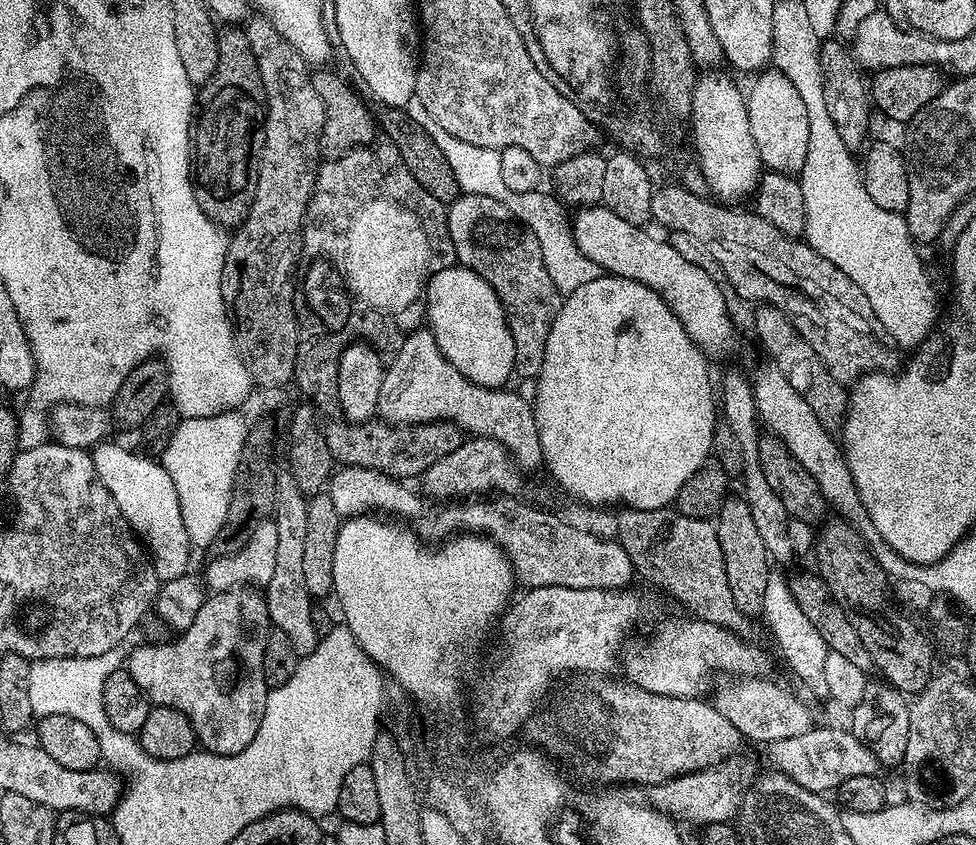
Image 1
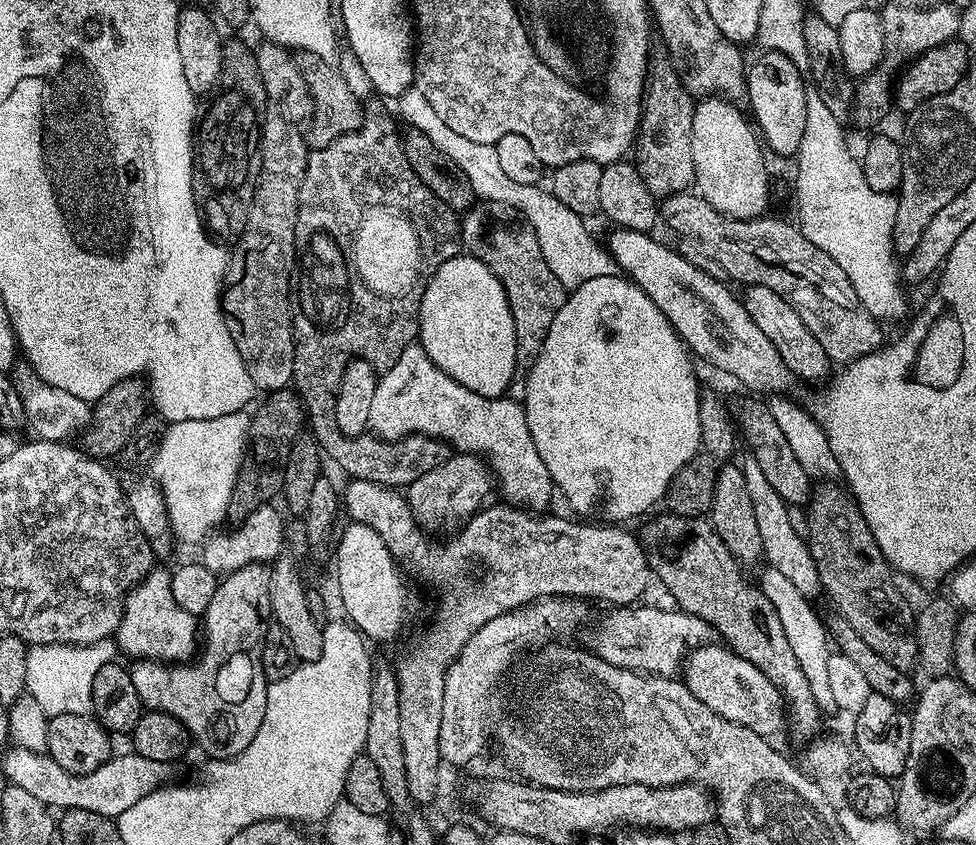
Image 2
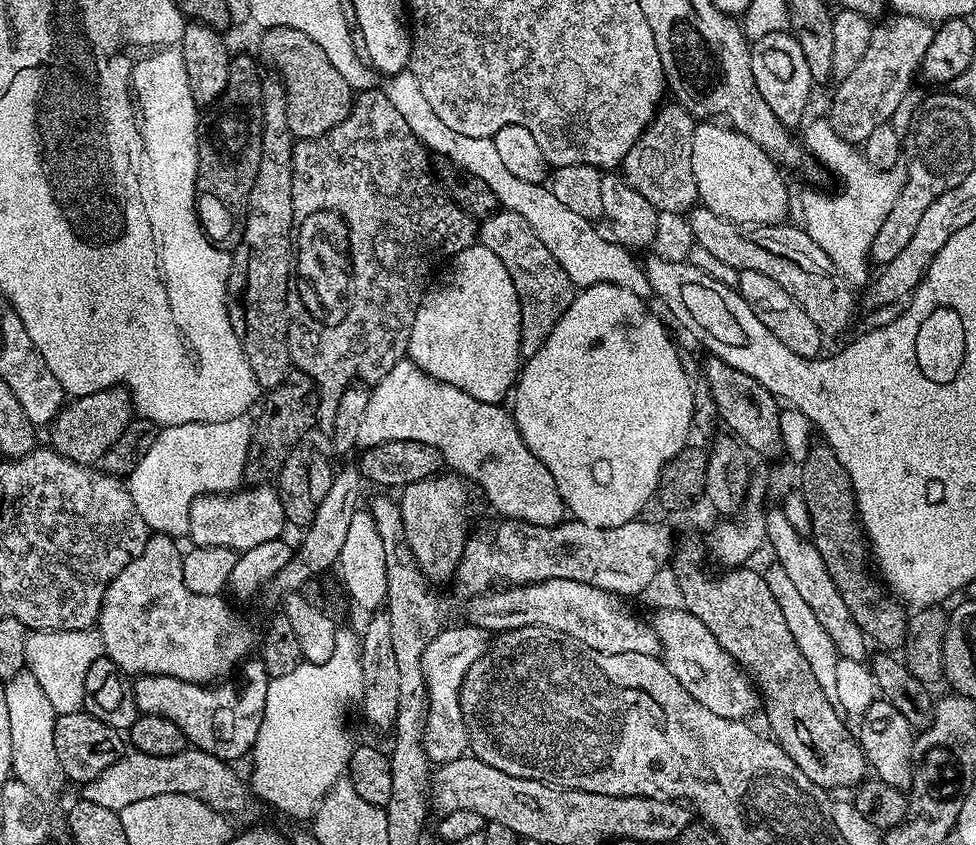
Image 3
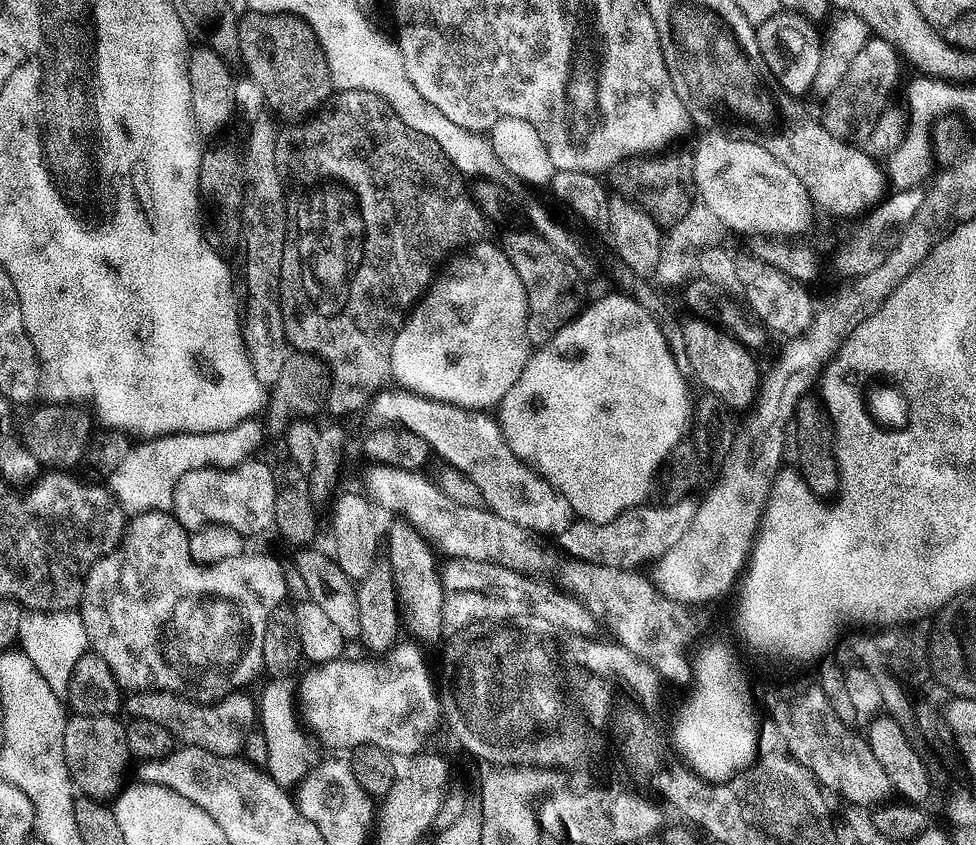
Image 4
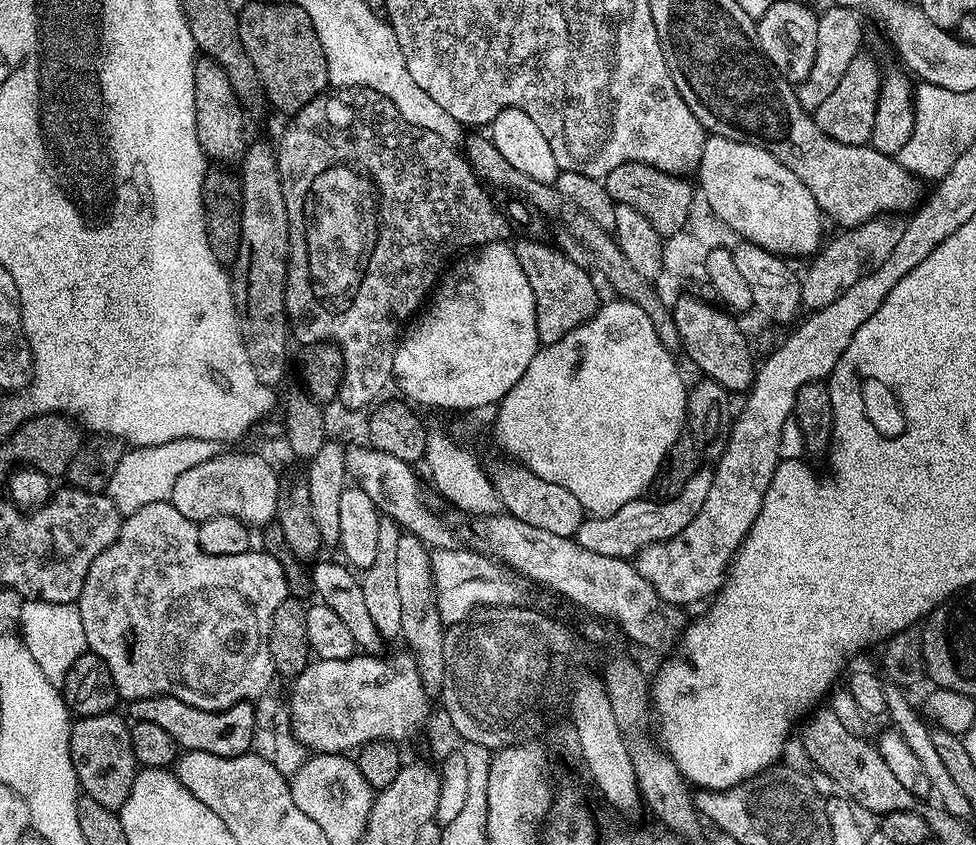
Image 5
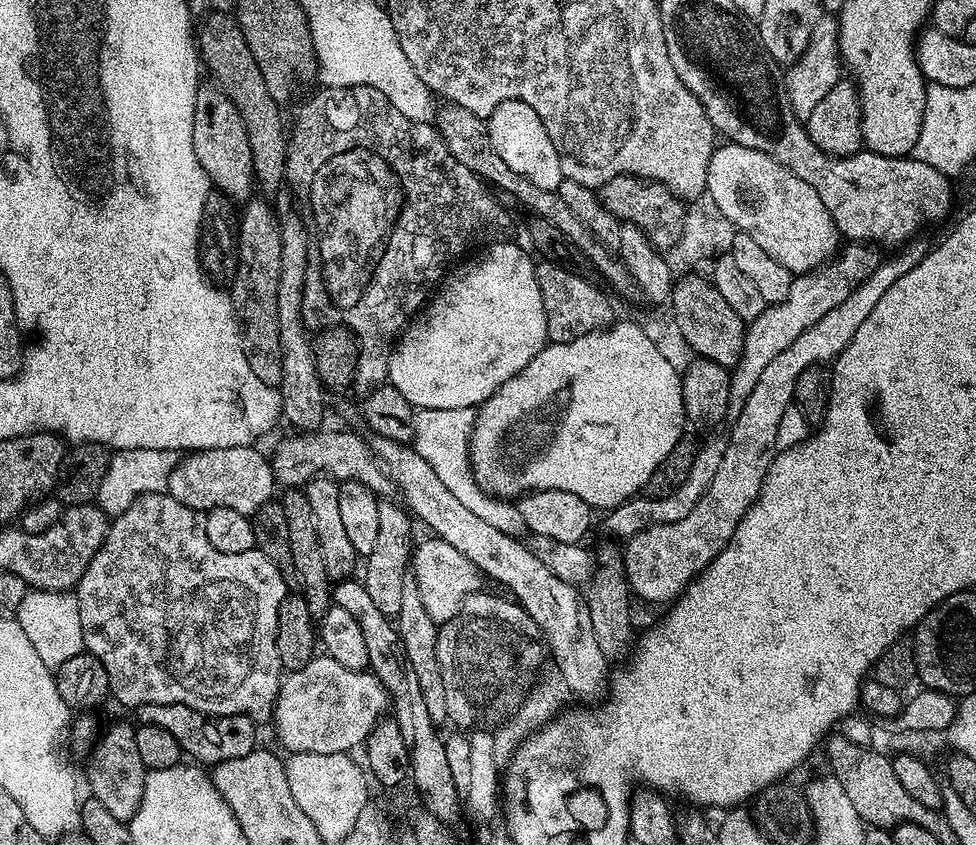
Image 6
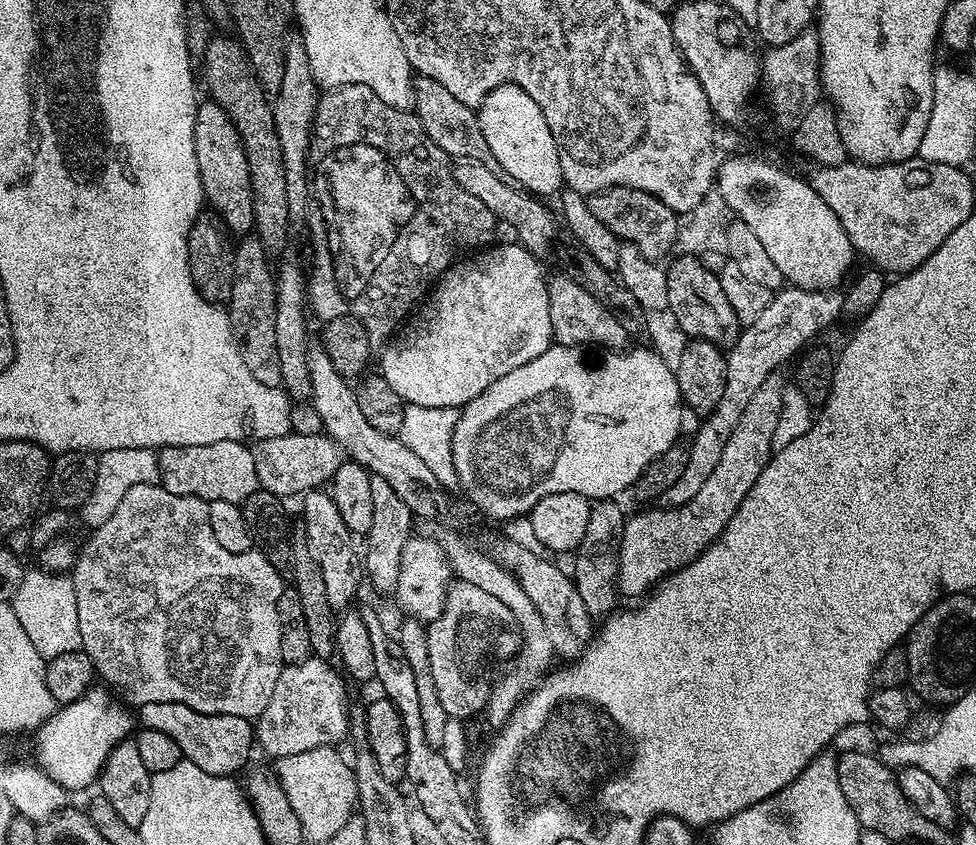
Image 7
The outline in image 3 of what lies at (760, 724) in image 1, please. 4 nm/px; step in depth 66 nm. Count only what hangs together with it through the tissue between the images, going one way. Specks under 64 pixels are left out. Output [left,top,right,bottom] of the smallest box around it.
[650,606,762,720]

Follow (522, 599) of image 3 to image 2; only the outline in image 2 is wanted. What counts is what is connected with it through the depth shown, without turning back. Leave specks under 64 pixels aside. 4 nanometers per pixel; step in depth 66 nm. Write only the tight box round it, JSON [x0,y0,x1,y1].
[591,606,713,677]

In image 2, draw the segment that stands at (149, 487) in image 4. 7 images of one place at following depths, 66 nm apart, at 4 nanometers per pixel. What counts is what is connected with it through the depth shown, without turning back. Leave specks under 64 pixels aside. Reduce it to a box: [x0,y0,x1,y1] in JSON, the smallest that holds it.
[150,411,248,545]

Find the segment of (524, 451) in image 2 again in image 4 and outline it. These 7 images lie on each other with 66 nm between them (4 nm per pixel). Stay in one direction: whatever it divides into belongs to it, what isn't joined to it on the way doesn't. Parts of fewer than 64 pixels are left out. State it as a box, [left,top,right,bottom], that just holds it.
[370,386,574,538]

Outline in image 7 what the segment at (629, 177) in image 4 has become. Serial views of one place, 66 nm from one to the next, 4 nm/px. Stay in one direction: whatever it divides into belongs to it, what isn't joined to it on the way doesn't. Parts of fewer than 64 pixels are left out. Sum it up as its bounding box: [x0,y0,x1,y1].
[587,188,681,262]

